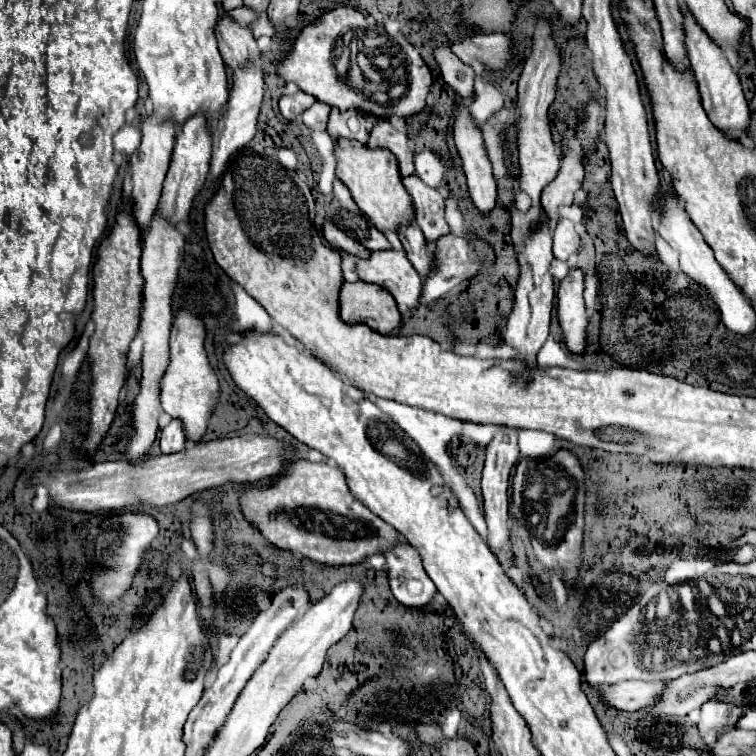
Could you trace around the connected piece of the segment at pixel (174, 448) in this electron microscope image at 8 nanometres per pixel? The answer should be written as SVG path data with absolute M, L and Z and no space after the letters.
M170 422L164 430L162 430L162 438L160 438L160 450L162 454L172 454L172 452L182 452L184 450L184 434L182 434L182 426L180 422Z

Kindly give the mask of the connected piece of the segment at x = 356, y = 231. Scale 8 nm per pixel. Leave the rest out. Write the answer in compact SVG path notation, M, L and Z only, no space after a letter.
M334 182L334 200L330 204L330 220L342 228L350 238L358 240L368 250L388 250L386 236L354 206L354 200L342 182Z

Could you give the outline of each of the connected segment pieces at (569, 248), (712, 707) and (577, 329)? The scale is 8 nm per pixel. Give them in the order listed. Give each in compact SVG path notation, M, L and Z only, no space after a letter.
M570 220L558 222L558 226L552 234L552 240L554 240L554 256L562 262L566 262L580 248L580 236Z
M712 698L706 704L702 704L702 708L700 708L698 730L704 738L704 742L710 744L710 742L714 742L716 734L722 734L722 730L726 730L726 726L736 726L740 718L742 718L742 708L738 708L738 704Z
M570 270L566 280L558 288L558 322L564 336L564 344L572 354L582 354L586 350L586 328L588 314L584 308L584 274L582 270Z

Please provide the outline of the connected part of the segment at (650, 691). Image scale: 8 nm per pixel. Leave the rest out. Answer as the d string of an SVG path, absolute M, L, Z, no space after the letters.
M620 682L614 686L602 686L600 696L608 708L634 712L640 710L640 706L650 706L662 686L664 682Z

